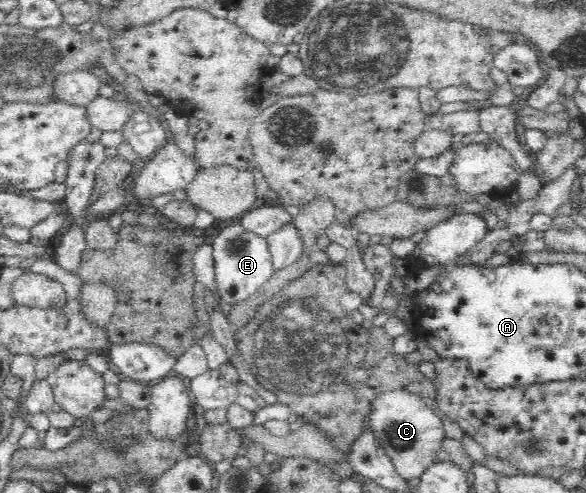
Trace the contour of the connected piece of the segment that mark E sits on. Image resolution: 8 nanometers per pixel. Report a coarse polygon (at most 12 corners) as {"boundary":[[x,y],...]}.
{"boundary":[[239,218],[212,231],[222,306],[241,304],[275,273],[268,241]]}

